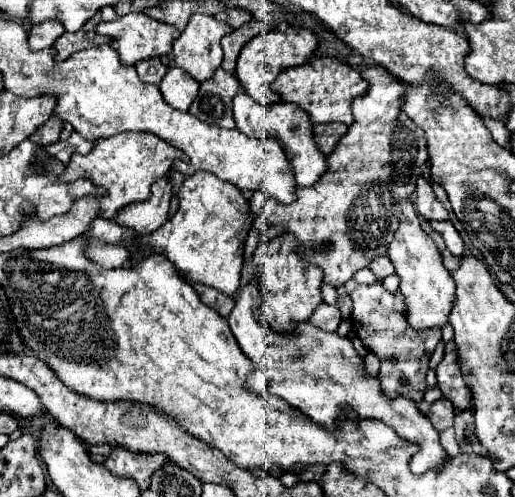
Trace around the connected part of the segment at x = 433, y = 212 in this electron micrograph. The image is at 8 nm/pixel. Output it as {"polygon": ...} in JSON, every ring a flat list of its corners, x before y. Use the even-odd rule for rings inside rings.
{"polygon":[[418,177,416,181,416,211,426,217,426,221,432,221,432,219,442,219,442,221,450,221,450,215,448,211,444,209,444,205,436,199,430,183,424,179,424,177]]}

